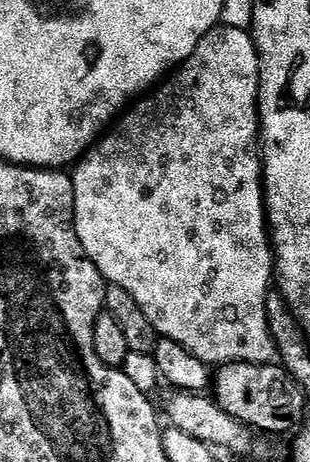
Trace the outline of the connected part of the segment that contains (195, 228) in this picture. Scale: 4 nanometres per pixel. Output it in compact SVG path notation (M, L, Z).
M221 24L206 32L198 48L194 48L194 52L175 73L167 80L161 81L147 96L141 97L115 123L114 129L105 133L92 149L75 163L72 183L76 231L86 256L90 256L90 260L98 268L108 286L126 288L126 292L134 296L138 308L146 312L146 320L154 324L160 338L169 338L182 344L186 352L198 356L198 360L208 363L212 368L222 367L227 362L271 363L277 357L276 345L266 316L266 300L274 286L274 247L270 241L270 227L266 221L262 181L260 57L256 51L256 41L252 39L249 31Z

